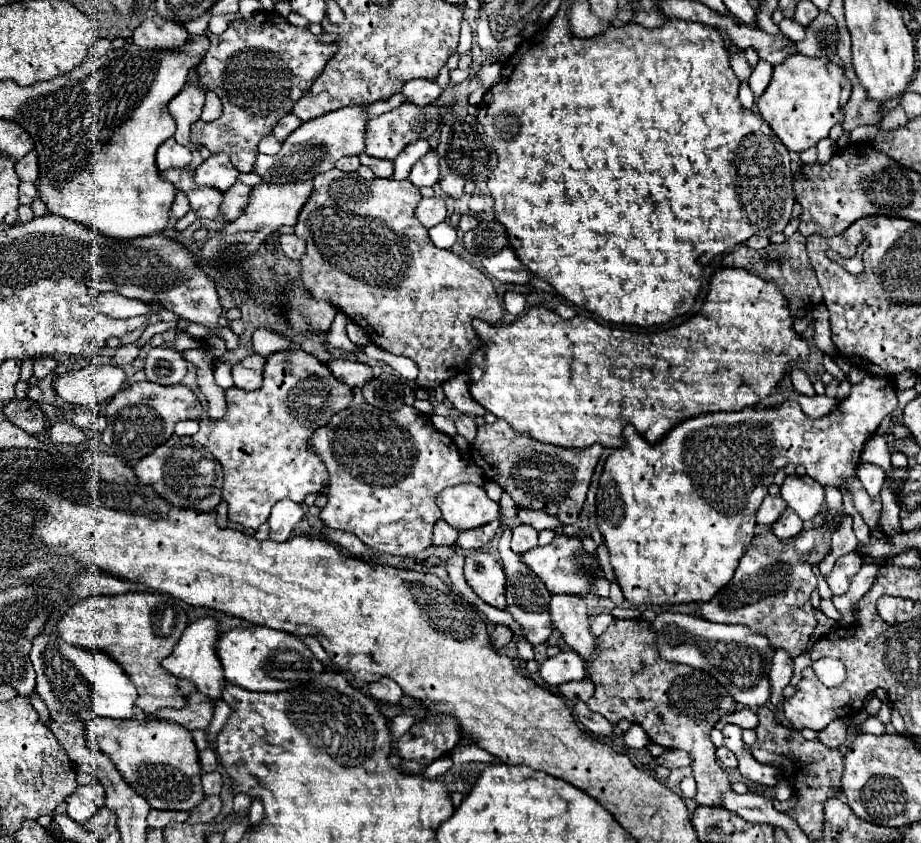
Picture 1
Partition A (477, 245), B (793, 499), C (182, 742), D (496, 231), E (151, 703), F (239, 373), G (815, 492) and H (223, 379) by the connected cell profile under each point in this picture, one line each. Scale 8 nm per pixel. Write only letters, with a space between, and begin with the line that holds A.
A D
B G
C
E
F
H

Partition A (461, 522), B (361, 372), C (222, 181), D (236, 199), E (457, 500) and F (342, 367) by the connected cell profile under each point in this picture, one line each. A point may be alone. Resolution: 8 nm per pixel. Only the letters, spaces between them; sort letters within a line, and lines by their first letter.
A E
B F
C
D

